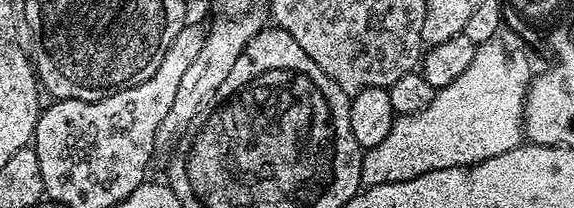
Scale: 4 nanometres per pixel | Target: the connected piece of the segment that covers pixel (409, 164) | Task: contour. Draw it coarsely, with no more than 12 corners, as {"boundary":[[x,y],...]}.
{"boundary":[[500,40],[364,151],[361,187],[521,145],[534,69]]}

